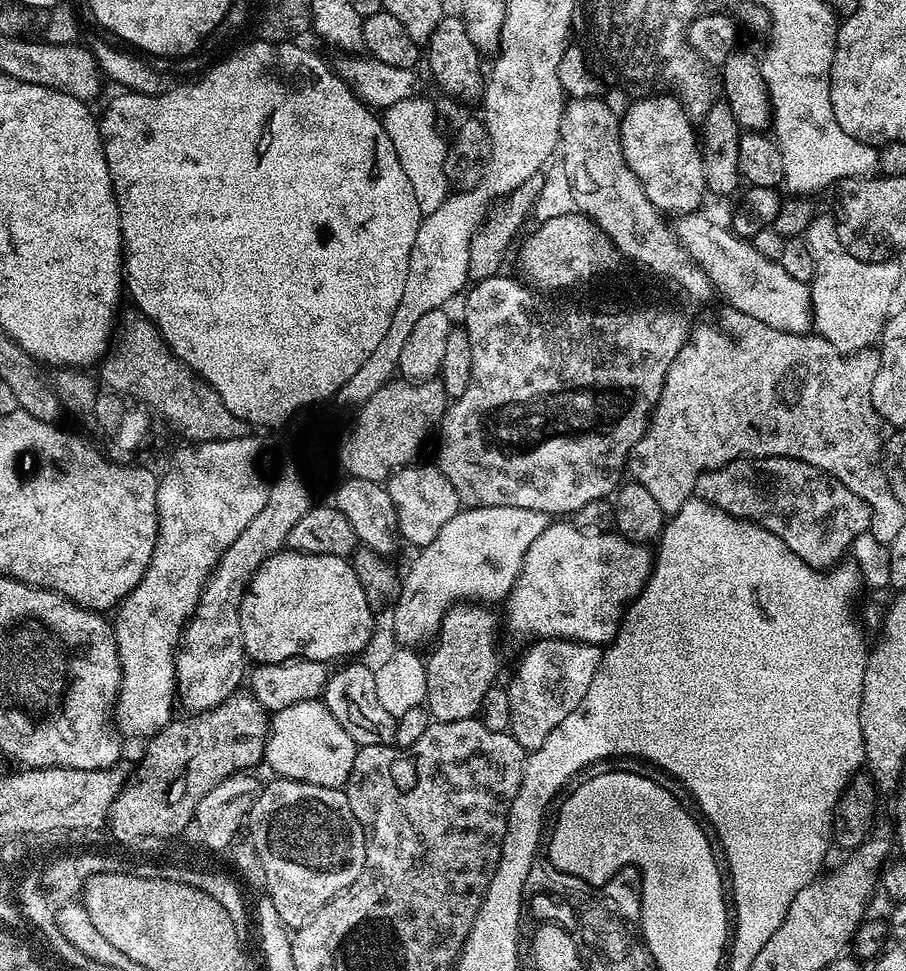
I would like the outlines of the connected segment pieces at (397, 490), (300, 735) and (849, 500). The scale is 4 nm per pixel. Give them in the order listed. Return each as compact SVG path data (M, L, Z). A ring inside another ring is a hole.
M409 466L393 472L386 481L388 489L388 503L396 513L396 526L401 537L404 536L415 546L423 546L434 542L438 538L438 530L454 518L454 514L461 511L462 505L456 488L446 478L446 474L439 467L416 468Z
M319 699L303 700L271 717L263 759L276 771L277 777L297 780L303 784L343 789L350 778L357 747L356 741L350 738L350 734L340 725L338 718L334 718L334 714L324 703Z
M785 456L745 458L733 460L731 464L723 464L721 468L712 468L698 478L695 495L736 520L746 520L773 532L796 556L804 556L804 548L810 547L811 544L821 544L822 547L828 548L832 543L836 543L844 550L849 549L855 536L869 531L872 527L870 506L861 496L854 494L850 486L846 486L829 472Z

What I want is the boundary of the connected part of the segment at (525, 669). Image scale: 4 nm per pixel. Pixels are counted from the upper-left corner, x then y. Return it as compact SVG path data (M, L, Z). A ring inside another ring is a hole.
M537 640L532 648L520 660L520 665L514 668L514 675L507 686L510 698L510 724L512 736L524 749L531 750L542 746L546 738L550 738L550 730L570 714L586 698L590 690L590 682L594 682L594 674L600 668L602 648L598 644L581 644L579 640Z

